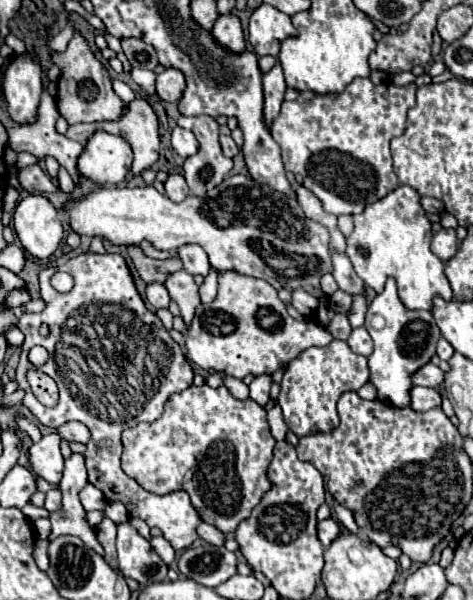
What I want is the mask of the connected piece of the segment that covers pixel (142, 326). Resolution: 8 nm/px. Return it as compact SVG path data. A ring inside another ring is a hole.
M86 251L60 265L58 271L66 271L74 277L74 289L68 295L54 291L50 277L56 269L44 269L40 273L40 295L46 301L46 307L40 313L22 315L16 325L26 337L16 369L18 385L26 391L24 405L38 417L40 423L52 429L56 429L58 423L68 421L84 423L92 433L86 451L88 481L104 493L106 501L120 501L128 509L130 519L138 517L150 527L162 529L166 541L176 551L188 549L198 539L196 527L198 521L202 521L190 503L190 495L186 491L174 491L168 495L144 491L120 469L120 435L126 427L140 421L156 421L164 413L168 397L192 385L192 367L180 345L164 329L162 321L154 315L154 311L146 309L122 255ZM40 323L50 325L50 337L42 337L38 333ZM32 345L42 345L50 353L48 363L38 369L50 375L60 389L60 399L54 407L44 407L32 395L26 379L26 373L34 369L26 357Z

